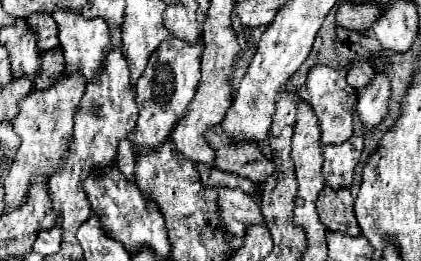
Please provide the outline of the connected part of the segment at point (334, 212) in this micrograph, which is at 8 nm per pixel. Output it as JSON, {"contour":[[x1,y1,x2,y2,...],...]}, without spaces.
{"contour":[[325,184,317,198,317,210,327,230,359,236,359,226,353,212,353,196,347,188,333,190,329,184]]}

